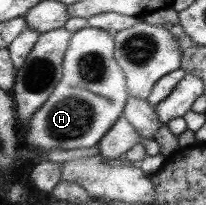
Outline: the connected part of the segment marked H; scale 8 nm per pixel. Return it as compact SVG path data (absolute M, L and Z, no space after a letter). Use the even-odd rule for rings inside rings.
M83 27L72 32L62 60L62 75L44 104L29 118L25 144L32 150L91 148L122 115L128 94L125 74L113 58L113 35L98 28Z

